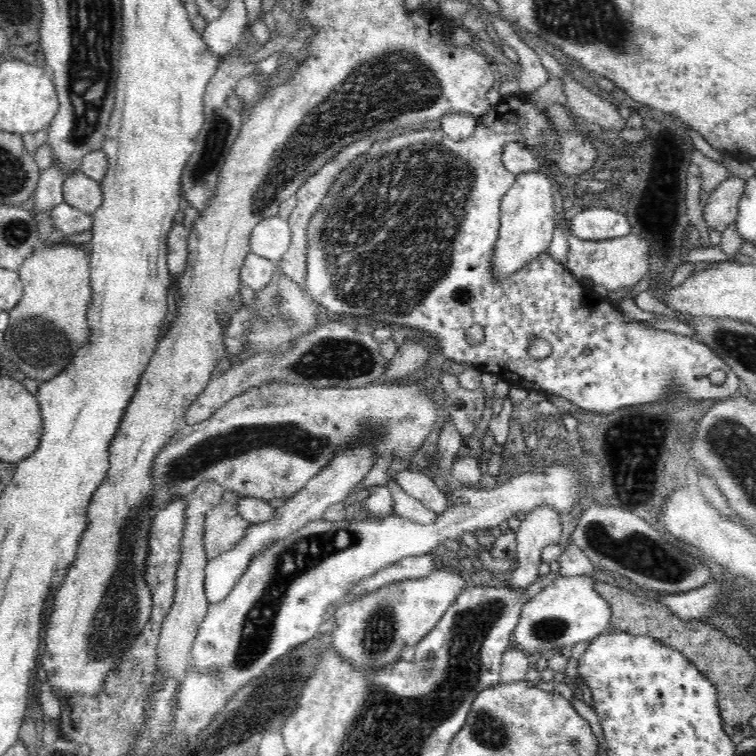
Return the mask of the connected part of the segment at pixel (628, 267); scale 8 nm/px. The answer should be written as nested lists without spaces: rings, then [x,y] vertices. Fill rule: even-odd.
[[[569,234],[570,252],[565,267],[576,279],[589,278],[593,284],[605,286],[608,292],[618,288],[628,288],[640,282],[649,269],[647,242],[635,234],[608,239],[607,241],[589,241]]]

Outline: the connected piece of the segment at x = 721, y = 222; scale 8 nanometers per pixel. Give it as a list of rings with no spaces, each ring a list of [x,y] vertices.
[[[730,175],[716,190],[710,194],[706,206],[703,207],[703,218],[708,230],[724,232],[729,224],[733,224],[738,216],[738,206],[746,179],[738,175]]]

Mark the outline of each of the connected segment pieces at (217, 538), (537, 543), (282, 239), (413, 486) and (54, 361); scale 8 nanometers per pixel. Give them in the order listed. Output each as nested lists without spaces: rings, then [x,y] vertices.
[[[225,490],[223,500],[205,514],[203,543],[208,560],[230,550],[251,525],[237,513],[238,498],[242,496]]]
[[[538,506],[521,521],[515,533],[518,561],[506,587],[525,589],[537,579],[538,568],[543,562],[542,551],[548,544],[558,543],[562,536],[560,517],[560,511],[550,506]]]
[[[279,215],[260,221],[250,237],[251,252],[278,263],[288,250],[290,221]]]
[[[407,468],[394,473],[392,478],[401,486],[402,490],[430,510],[441,513],[447,509],[447,497],[436,486],[432,476],[426,476],[419,471],[412,471],[412,469]]]
[[[44,243],[20,266],[19,277],[22,281],[22,298],[18,306],[8,311],[9,326],[4,332],[5,348],[8,349],[12,363],[22,371],[26,378],[43,383],[58,377],[68,364],[76,350],[90,342],[90,327],[86,321],[88,306],[92,300],[92,285],[90,285],[89,254],[72,243]]]

